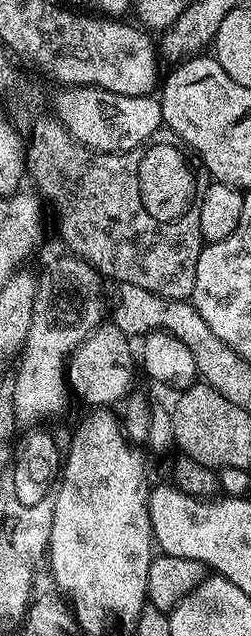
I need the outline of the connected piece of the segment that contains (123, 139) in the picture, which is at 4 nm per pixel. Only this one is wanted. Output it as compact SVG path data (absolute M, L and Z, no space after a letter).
M79 87L60 90L54 110L67 127L68 135L100 153L132 151L164 126L163 104L151 95L114 95L100 87Z

